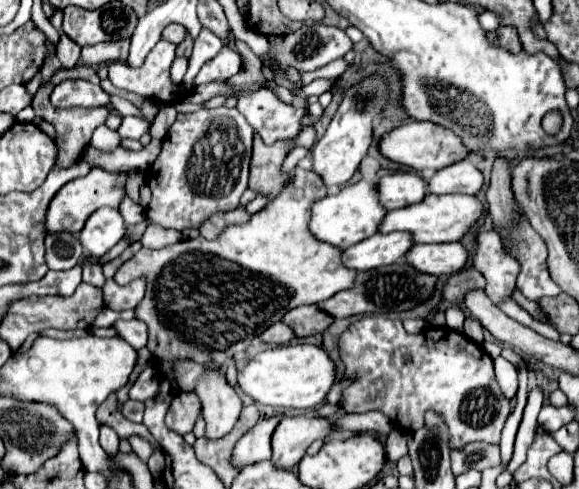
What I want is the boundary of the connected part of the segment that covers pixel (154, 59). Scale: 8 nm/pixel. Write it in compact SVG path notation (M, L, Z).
M161 39L139 69L129 67L127 63L109 63L109 81L119 89L143 95L147 99L171 103L183 93L183 85L173 83L169 77L173 59L175 45Z

